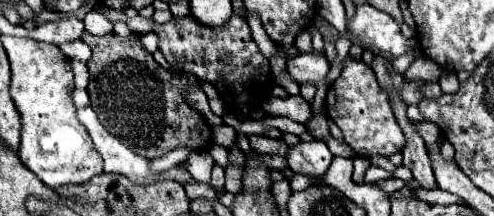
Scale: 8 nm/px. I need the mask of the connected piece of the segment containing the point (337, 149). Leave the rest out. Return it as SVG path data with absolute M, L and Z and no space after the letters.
M330 137L330 139L326 141L326 145L328 145L328 149L330 149L334 155L344 155L344 157L352 157L352 155L354 155L354 151L352 151L346 143L338 143L334 137Z

